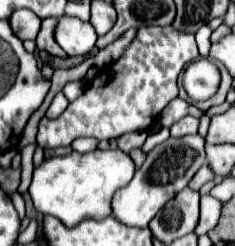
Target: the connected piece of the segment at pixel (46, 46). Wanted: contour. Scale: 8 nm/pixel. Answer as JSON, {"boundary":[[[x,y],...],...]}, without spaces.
{"boundary":[[[45,18],[41,32],[37,36],[37,48],[39,50],[47,50],[51,56],[61,56],[65,58],[67,54],[61,52],[61,48],[57,48],[57,42],[53,38],[53,26],[57,26],[57,18]]]}

